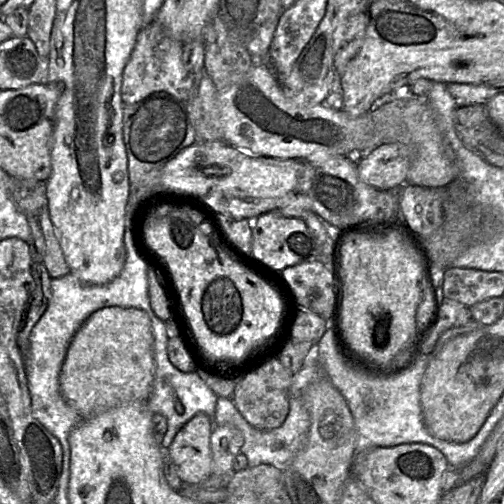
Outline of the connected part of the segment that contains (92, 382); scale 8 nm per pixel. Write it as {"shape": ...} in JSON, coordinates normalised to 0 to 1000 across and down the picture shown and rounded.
{"shape":[[[222,607],[202,611],[187,619],[153,657],[137,687],[117,748],[119,774],[125,790],[131,794],[141,810],[145,810],[155,821],[159,821],[161,835],[212,815],[228,813],[230,810],[256,800],[288,800],[302,780],[304,758],[308,750],[308,716],[304,688],[306,665],[302,657],[300,637],[294,623],[286,615],[274,611],[242,611]]]}

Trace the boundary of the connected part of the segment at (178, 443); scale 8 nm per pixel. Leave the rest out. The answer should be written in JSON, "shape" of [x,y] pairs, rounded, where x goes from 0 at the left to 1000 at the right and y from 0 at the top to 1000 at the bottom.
{"shape":[[[407,819],[379,829],[349,861],[333,889],[363,958],[393,962],[421,942],[417,867],[425,833]]]}

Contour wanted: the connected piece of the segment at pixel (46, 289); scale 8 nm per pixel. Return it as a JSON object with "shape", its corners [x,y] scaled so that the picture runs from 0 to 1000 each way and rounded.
{"shape":[[[63,522],[63,579],[52,603],[46,633],[34,665],[36,688],[48,714],[60,690],[60,663],[85,627],[103,589],[101,556],[87,522]]]}

